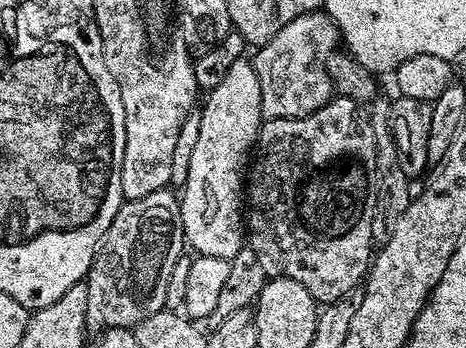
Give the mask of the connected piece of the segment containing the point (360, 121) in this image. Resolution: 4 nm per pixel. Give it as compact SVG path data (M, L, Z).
M334 95L333 99L328 100L323 107L306 116L265 120L262 123L261 131L257 133L255 155L251 160L251 171L247 176L247 247L255 250L255 255L259 257L266 277L291 278L295 282L299 282L299 286L307 286L307 294L311 294L313 299L322 305L343 298L364 281L369 270L371 257L375 252L373 235L371 234L371 214L375 214L373 167L375 166L376 149L375 134L368 115L363 111L362 105L346 96Z

